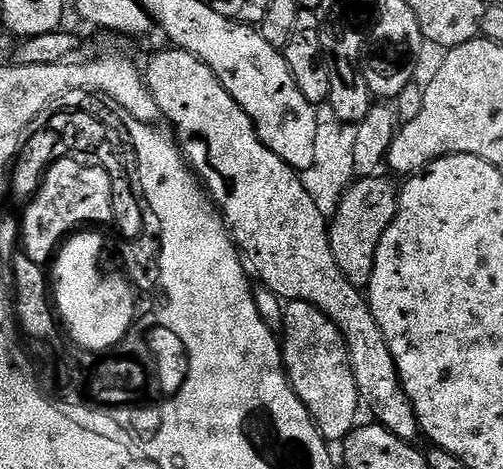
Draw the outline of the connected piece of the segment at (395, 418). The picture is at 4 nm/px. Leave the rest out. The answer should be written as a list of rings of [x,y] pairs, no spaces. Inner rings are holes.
[[[166,46],[150,61],[144,64],[144,79],[150,88],[152,98],[156,102],[159,113],[172,127],[186,163],[190,165],[195,176],[202,181],[209,197],[214,201],[219,213],[224,217],[227,229],[232,233],[234,243],[238,245],[241,255],[248,261],[253,275],[262,279],[261,283],[282,297],[283,301],[303,300],[320,311],[340,330],[346,342],[346,353],[352,366],[352,374],[356,378],[359,401],[371,412],[373,419],[383,424],[396,438],[407,440],[417,445],[420,440],[420,425],[414,414],[406,392],[402,388],[402,380],[398,376],[398,367],[386,345],[386,339],[378,329],[376,318],[372,314],[367,297],[341,272],[336,264],[330,245],[330,229],[328,220],[320,214],[313,198],[302,185],[302,177],[279,158],[258,137],[254,123],[244,114],[244,110],[224,90],[218,81],[218,75],[200,62],[192,54],[182,48]]]

